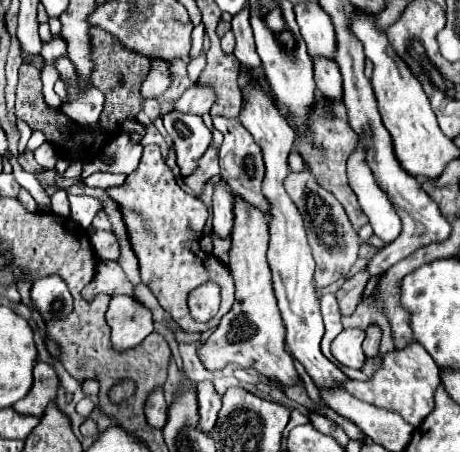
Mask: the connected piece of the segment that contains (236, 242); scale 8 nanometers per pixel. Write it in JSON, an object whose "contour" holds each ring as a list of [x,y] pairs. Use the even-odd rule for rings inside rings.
{"contour":[[[233,194],[233,230],[231,230],[231,250],[229,268],[235,278],[235,304],[221,318],[215,332],[197,348],[197,356],[209,372],[221,370],[227,364],[239,364],[241,368],[255,368],[259,374],[277,378],[281,384],[289,386],[297,378],[293,358],[285,350],[285,328],[277,308],[277,300],[271,286],[271,270],[265,258],[269,242],[267,218],[261,210],[245,204],[241,196]]]}

